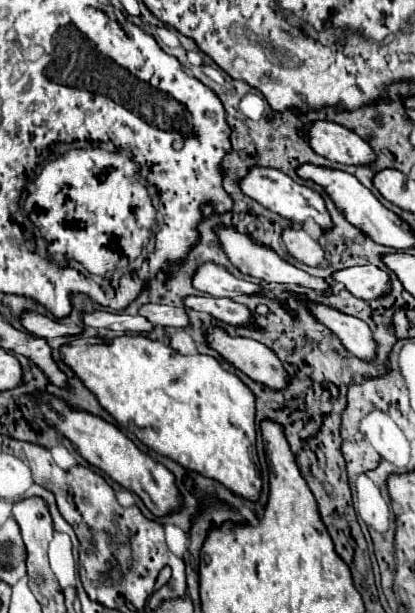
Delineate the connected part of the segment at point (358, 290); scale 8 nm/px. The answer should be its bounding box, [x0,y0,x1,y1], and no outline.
[334,266,390,300]

